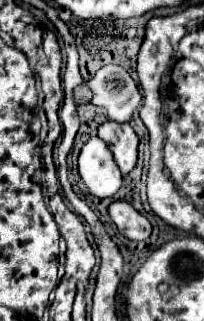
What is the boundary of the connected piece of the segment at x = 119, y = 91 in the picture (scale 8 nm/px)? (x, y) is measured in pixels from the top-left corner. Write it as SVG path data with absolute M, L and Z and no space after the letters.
M117 64L101 68L87 84L93 90L91 102L95 106L103 106L111 120L129 122L141 102L141 94L131 74Z

